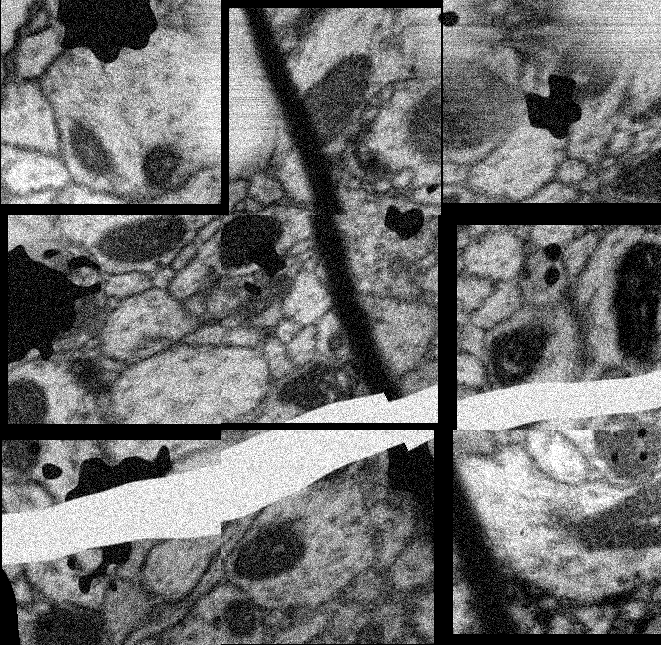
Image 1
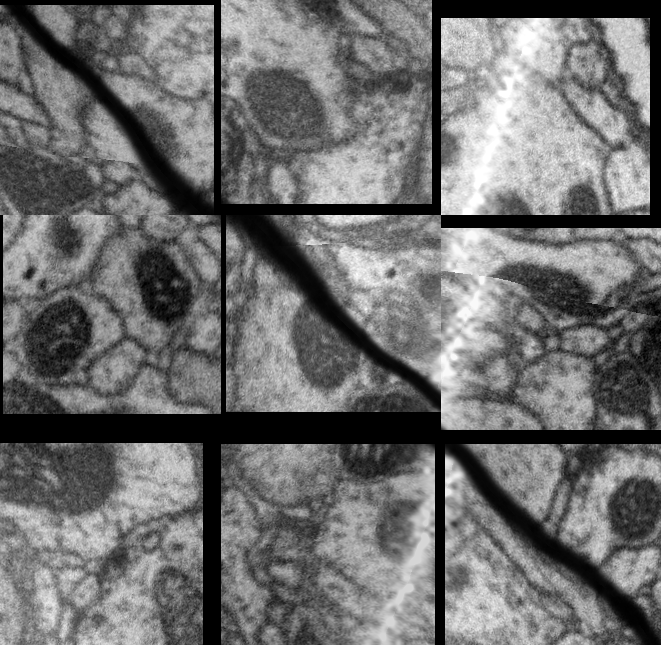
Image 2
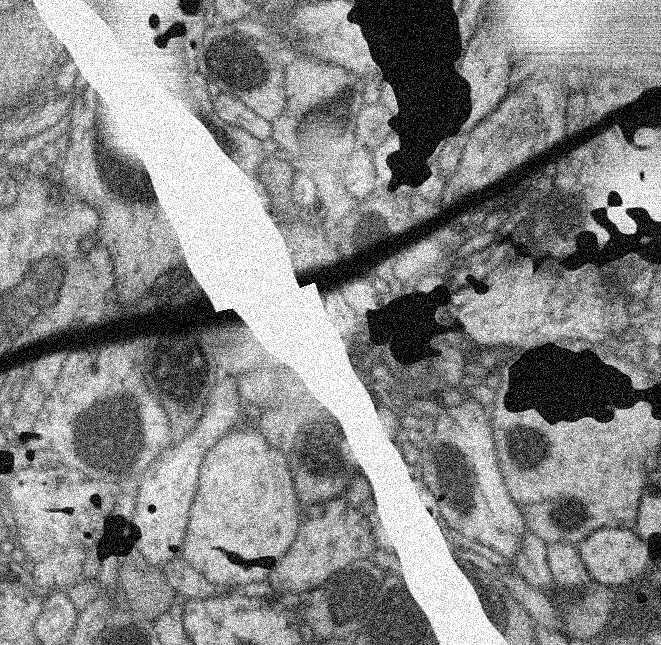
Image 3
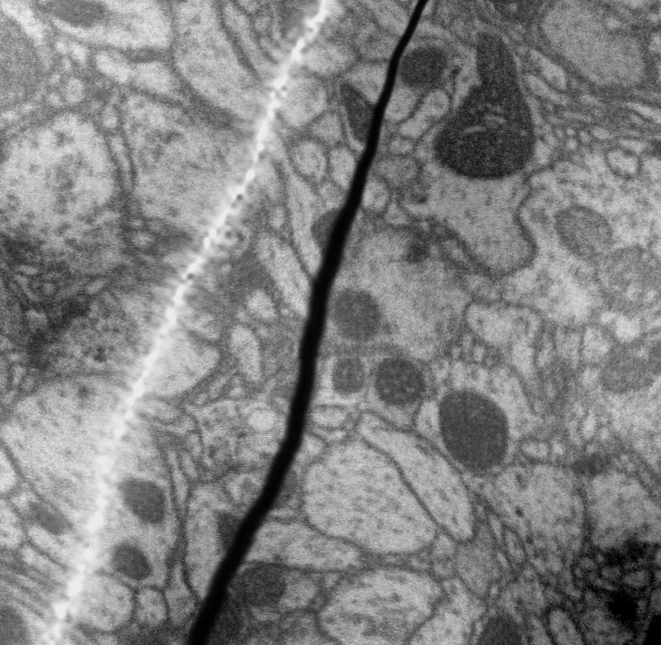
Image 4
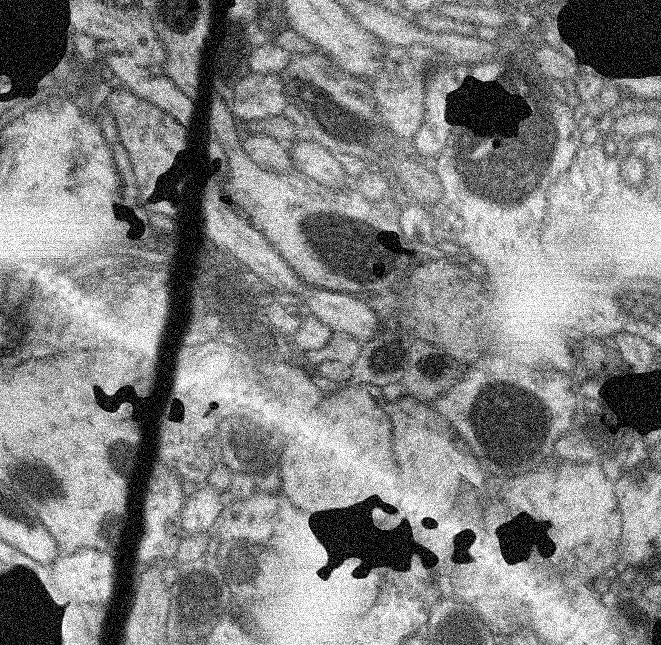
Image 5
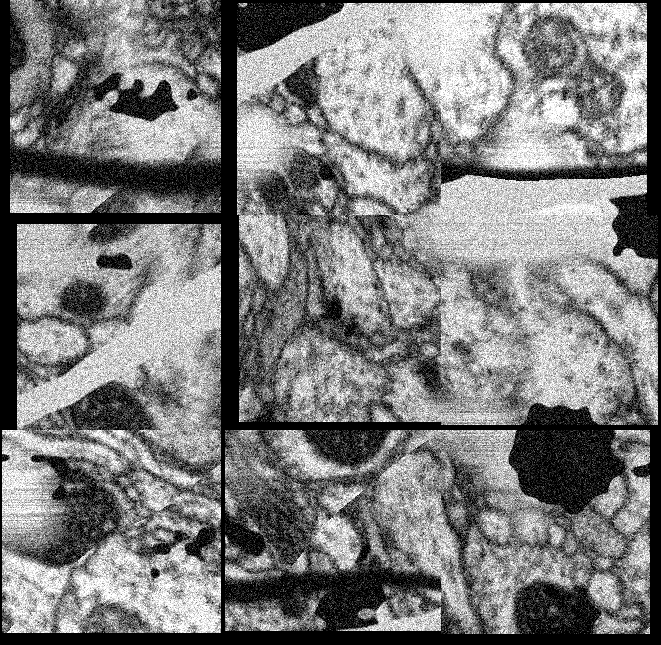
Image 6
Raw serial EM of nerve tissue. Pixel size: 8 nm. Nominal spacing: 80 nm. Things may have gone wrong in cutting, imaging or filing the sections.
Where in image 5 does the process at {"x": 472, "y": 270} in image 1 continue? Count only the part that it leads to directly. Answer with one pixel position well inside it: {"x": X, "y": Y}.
{"x": 266, "y": 153}

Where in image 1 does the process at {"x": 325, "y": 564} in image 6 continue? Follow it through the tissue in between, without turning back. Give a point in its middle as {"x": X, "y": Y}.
{"x": 308, "y": 300}

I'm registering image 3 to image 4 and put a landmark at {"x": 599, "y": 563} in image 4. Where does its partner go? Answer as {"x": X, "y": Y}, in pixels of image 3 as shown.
{"x": 6, "y": 552}

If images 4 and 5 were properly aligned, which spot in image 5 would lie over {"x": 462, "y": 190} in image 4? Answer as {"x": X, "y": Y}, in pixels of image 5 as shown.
{"x": 491, "y": 215}

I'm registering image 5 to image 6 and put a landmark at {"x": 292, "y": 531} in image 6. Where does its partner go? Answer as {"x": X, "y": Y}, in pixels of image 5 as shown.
{"x": 244, "y": 307}

